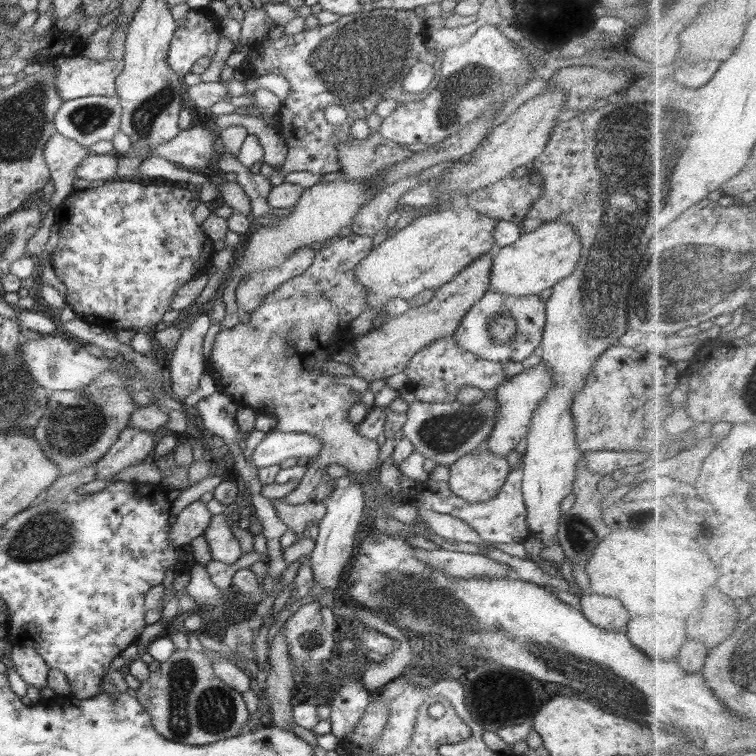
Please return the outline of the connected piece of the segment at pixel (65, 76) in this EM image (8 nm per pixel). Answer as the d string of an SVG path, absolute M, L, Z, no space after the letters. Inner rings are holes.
M82 53L75 57L58 56L49 64L58 67L54 84L64 101L85 96L114 96L116 80L123 70L123 60L92 60Z

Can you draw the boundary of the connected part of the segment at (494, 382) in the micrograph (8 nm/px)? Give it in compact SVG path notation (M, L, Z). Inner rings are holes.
M454 335L440 337L434 342L421 348L403 370L408 377L404 386L408 391L415 394L415 398L422 402L454 402L459 390L464 386L472 386L480 390L496 390L509 378L504 371L506 364L481 359L468 349L461 347L455 340Z

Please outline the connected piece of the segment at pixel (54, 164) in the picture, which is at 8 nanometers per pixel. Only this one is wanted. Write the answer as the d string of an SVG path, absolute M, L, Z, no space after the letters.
M59 133L54 134L48 140L43 155L56 189L56 192L52 195L51 210L57 210L58 206L75 190L73 187L75 168L88 154L88 149L84 149L82 145L61 136Z

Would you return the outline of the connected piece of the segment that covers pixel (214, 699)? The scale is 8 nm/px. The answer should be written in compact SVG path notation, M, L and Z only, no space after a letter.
M189 648L177 649L159 670L151 672L136 689L136 700L149 712L152 726L160 736L182 744L212 744L238 736L250 718L242 693L215 675L211 660L204 653Z

